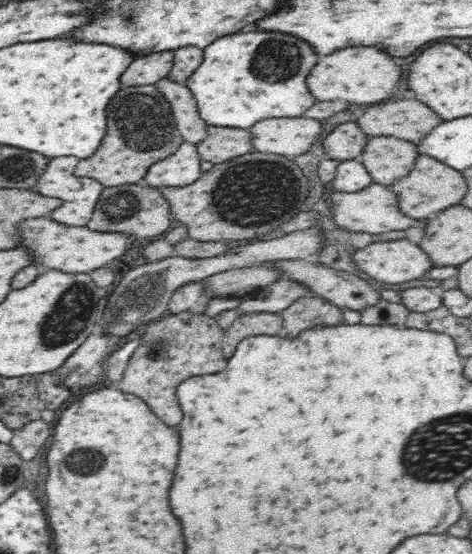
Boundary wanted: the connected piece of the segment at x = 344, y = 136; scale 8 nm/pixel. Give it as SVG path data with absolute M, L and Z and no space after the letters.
M356 122L343 123L325 137L325 155L339 162L359 159L368 139L369 136L359 128Z

